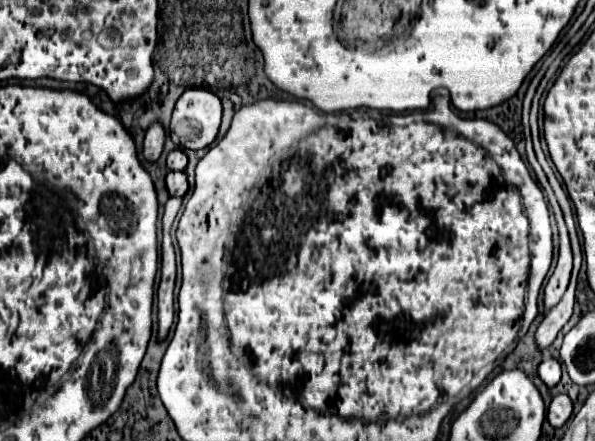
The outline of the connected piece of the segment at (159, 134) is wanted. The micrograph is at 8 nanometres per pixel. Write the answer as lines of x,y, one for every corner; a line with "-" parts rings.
153,122
145,134
145,144
143,144
143,154
147,160
157,160
163,152
165,144
165,128
161,122

